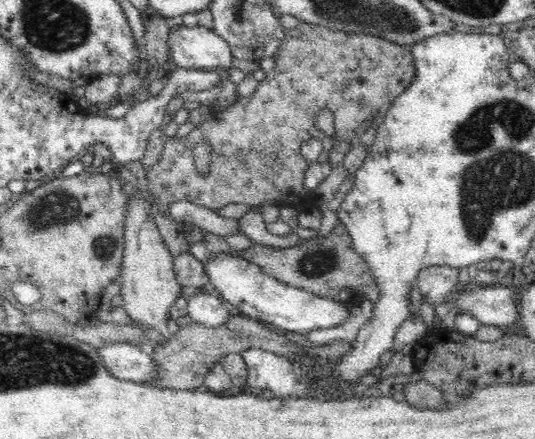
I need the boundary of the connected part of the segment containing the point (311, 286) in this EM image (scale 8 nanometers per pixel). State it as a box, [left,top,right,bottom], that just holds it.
[203,222,380,305]

